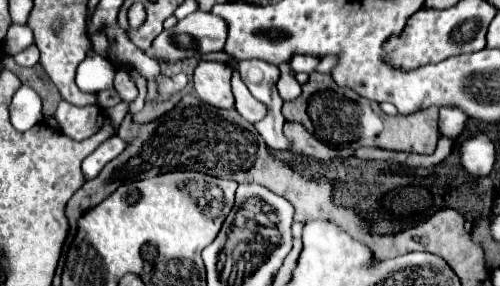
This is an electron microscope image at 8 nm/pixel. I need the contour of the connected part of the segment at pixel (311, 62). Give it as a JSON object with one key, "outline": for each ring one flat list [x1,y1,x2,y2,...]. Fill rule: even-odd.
{"outline":[[297,55,290,61,290,66,295,73,305,72,310,74,316,70,319,62,320,60,315,57]]}

